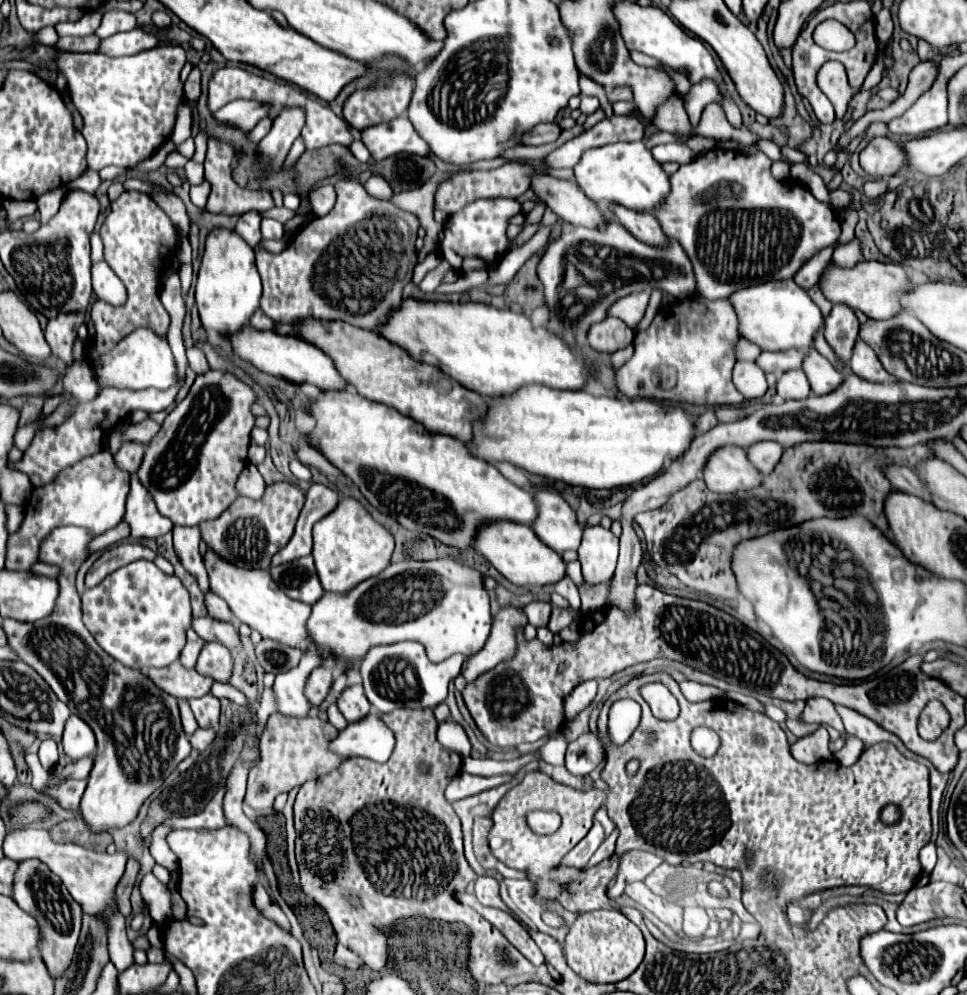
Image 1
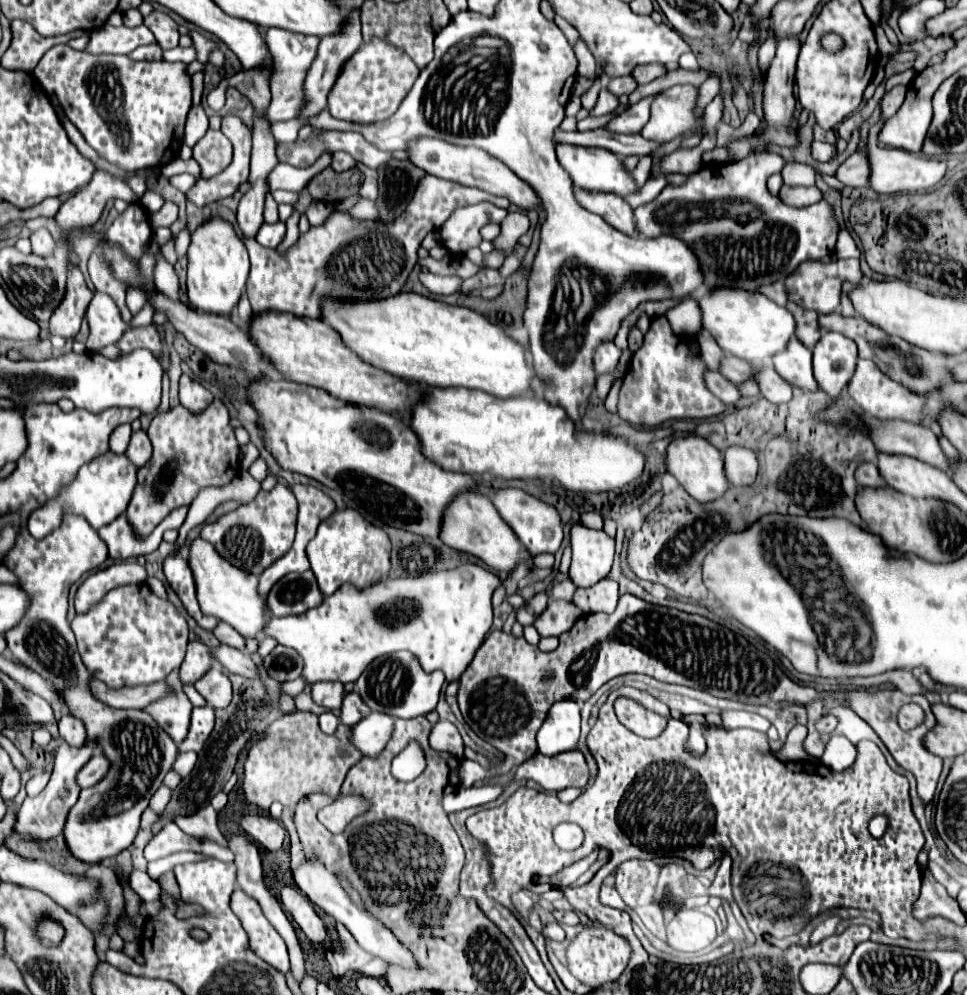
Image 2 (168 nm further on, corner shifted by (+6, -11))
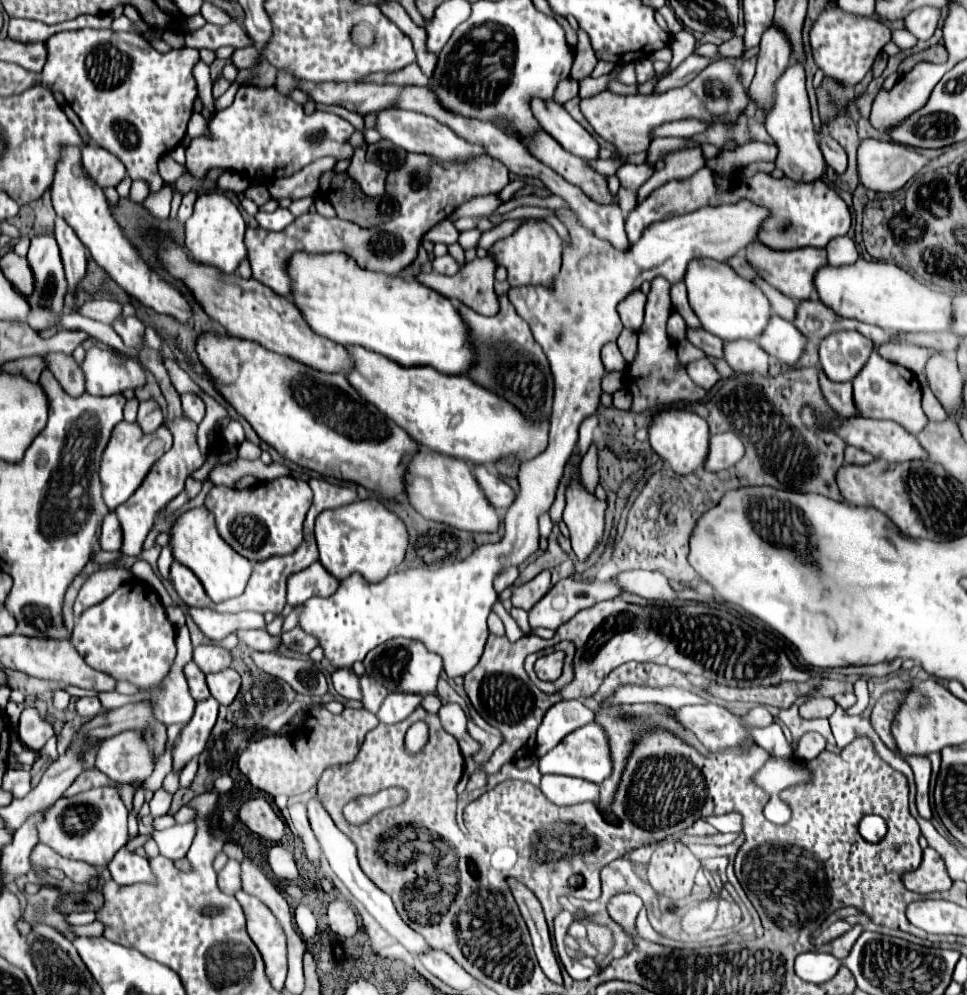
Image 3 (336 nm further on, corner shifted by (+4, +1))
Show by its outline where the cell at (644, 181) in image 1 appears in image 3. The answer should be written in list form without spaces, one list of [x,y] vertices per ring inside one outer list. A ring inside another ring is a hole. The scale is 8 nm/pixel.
[[[532,98],[530,108],[542,130],[546,130],[564,150],[582,160],[598,158],[598,142],[554,100]]]

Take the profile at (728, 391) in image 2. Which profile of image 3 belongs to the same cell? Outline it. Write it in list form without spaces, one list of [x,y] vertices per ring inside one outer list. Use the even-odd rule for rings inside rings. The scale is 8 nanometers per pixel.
[[[706,358],[690,362],[686,366],[686,372],[692,378],[692,382],[698,384],[698,386],[702,386],[704,390],[710,390],[720,380],[720,374],[716,372],[716,368]]]

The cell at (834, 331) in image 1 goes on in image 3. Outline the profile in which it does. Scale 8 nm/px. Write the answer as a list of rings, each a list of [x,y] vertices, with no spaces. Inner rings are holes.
[[[842,330],[820,342],[820,364],[830,380],[848,382],[864,368],[872,352],[872,340],[858,332]]]

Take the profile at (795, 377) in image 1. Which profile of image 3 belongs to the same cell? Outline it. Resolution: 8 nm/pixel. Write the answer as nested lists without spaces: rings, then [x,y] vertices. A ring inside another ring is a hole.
[[[734,340],[724,342],[724,360],[734,372],[754,372],[768,374],[768,354],[754,340]]]

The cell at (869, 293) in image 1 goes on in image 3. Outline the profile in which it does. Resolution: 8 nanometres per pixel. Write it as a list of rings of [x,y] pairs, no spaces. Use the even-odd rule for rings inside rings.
[[[752,242],[746,248],[746,260],[758,272],[760,278],[764,278],[770,286],[774,286],[782,294],[790,296],[792,300],[812,298],[812,294],[814,294],[814,274],[818,272],[818,268],[828,264],[824,248],[798,248],[798,250],[782,252],[782,250],[772,250],[768,246],[762,246],[760,242]]]

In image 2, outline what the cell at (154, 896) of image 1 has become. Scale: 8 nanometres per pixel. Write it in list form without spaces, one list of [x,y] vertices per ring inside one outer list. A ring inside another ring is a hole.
[[[132,870],[132,874],[130,874],[130,886],[136,890],[136,894],[138,894],[144,902],[160,898],[160,884],[158,884],[156,880],[152,880],[146,872]]]

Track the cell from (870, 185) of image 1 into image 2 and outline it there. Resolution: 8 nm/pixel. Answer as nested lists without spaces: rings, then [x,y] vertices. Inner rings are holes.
[[[782,186],[780,190],[780,198],[790,204],[790,206],[810,206],[814,202],[820,202],[822,200],[822,194],[816,186],[810,186],[810,188],[804,188],[804,186]]]

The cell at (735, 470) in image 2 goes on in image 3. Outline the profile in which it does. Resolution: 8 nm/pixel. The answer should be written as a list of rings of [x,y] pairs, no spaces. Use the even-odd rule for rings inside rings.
[[[734,432],[710,436],[708,448],[710,450],[708,450],[708,456],[706,456],[704,470],[710,470],[710,472],[720,472],[720,470],[730,468],[744,454],[744,444],[740,442],[740,438]]]

